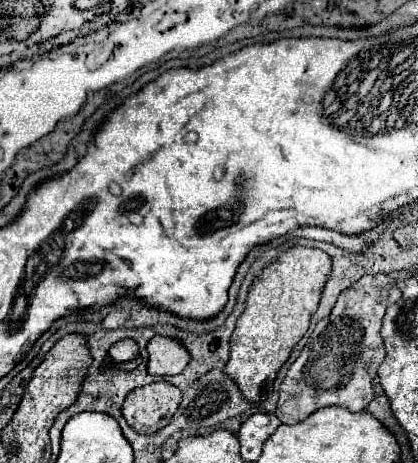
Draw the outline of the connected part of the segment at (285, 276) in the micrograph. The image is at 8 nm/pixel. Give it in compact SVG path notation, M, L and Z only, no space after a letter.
M293 247L279 261L265 267L253 283L245 311L231 335L231 357L225 367L225 373L235 379L247 401L263 403L273 391L277 371L309 329L329 273L331 261L327 253L311 247Z

